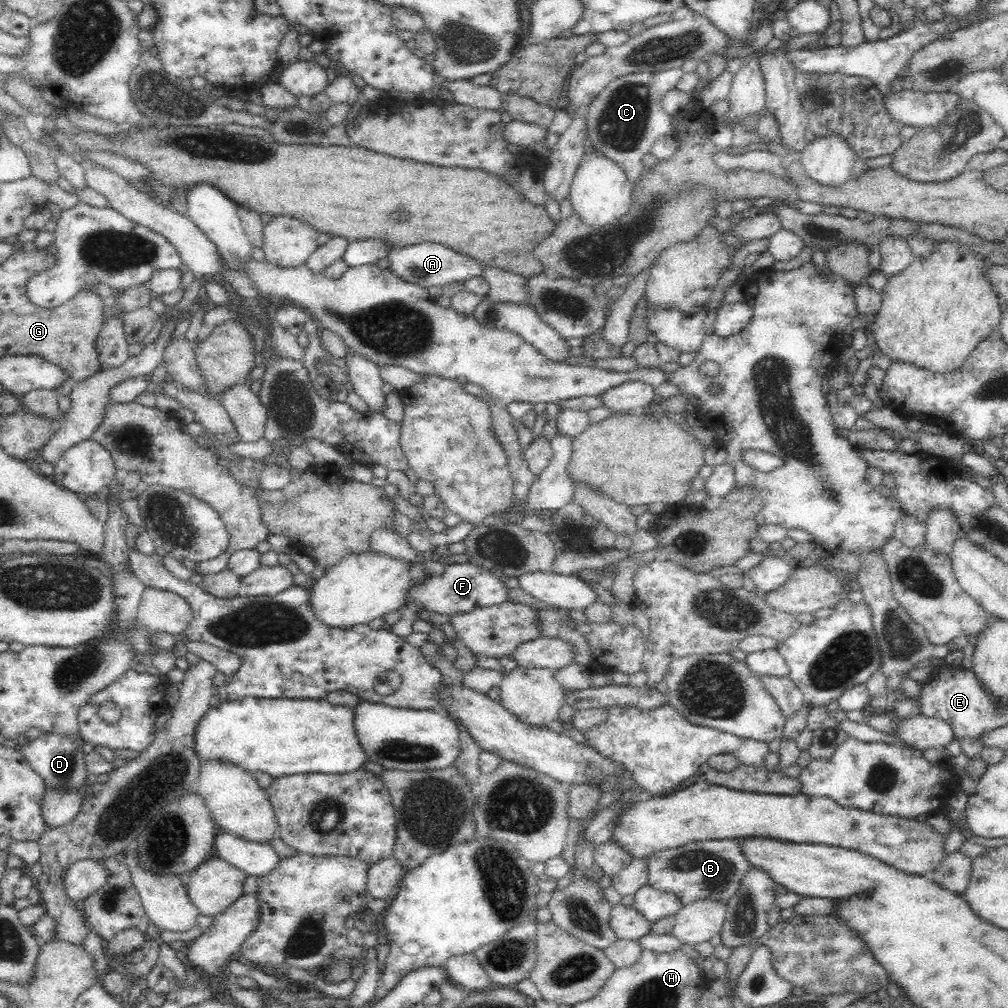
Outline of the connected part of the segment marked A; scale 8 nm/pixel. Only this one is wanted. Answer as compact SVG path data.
M422 242L401 247L398 251L392 249L385 257L388 261L388 270L403 281L417 284L425 289L431 286L445 287L451 282L463 282L466 278L482 275L483 264L459 254L440 243Z

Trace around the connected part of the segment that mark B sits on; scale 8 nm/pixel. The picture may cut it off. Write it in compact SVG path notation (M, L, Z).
M736 839L699 840L676 848L665 848L647 856L645 884L678 895L682 907L695 900L706 899L727 905L739 891L749 868Z

